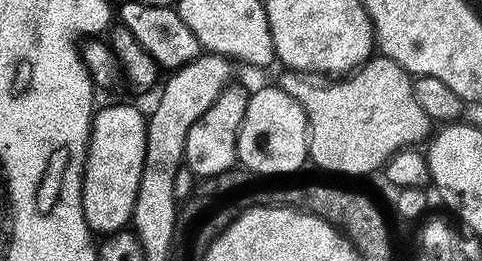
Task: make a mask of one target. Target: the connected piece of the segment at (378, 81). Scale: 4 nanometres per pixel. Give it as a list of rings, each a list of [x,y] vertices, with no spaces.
[[[383,55],[373,56],[364,62],[358,69],[352,70],[351,73],[341,76],[333,85],[319,85],[319,80],[309,79],[307,76],[301,75],[295,71],[281,72],[279,88],[285,89],[292,98],[294,98],[301,107],[304,108],[304,114],[308,116],[308,156],[311,164],[316,164],[318,168],[325,169],[328,173],[372,173],[383,170],[384,165],[388,162],[400,149],[410,149],[419,146],[421,143],[429,140],[430,134],[434,129],[434,122],[428,118],[426,111],[422,111],[422,107],[418,107],[418,99],[414,99],[414,87],[412,86],[413,78],[398,63],[394,63],[389,57]]]

